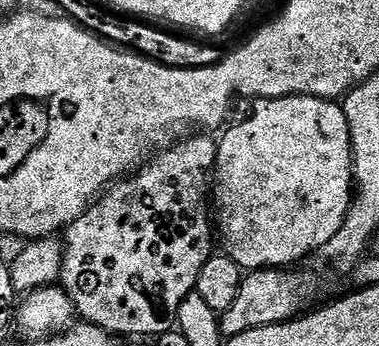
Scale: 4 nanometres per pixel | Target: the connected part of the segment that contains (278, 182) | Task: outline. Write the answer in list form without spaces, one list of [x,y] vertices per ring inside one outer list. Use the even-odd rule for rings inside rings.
[[[300,94],[294,98],[261,98],[254,103],[251,118],[239,122],[236,126],[228,125],[222,131],[215,152],[215,168],[213,171],[213,214],[217,219],[217,234],[223,237],[222,249],[244,271],[265,270],[268,268],[291,268],[294,262],[310,256],[314,250],[322,251],[337,236],[341,224],[347,218],[347,209],[353,197],[353,175],[351,172],[351,137],[349,124],[338,101],[330,98],[310,98]]]

